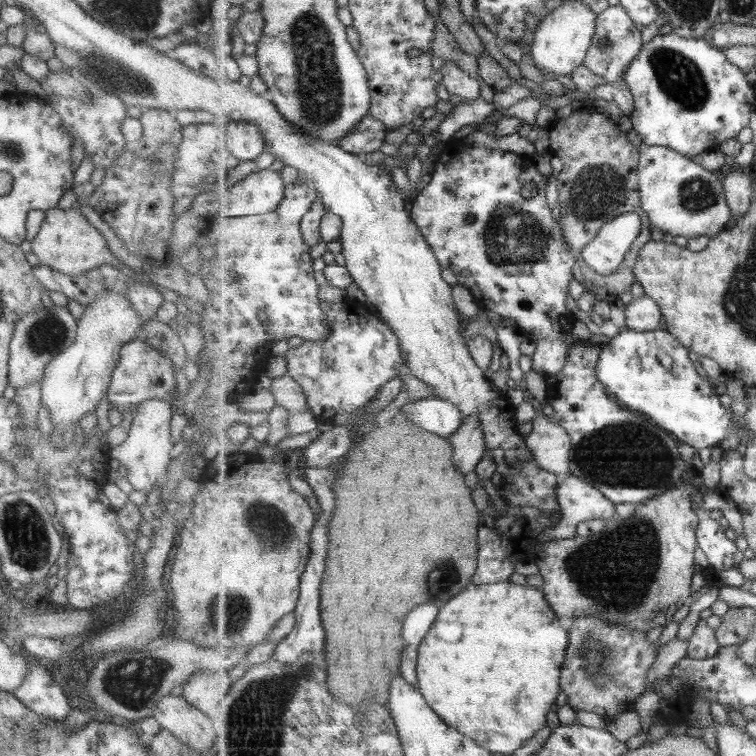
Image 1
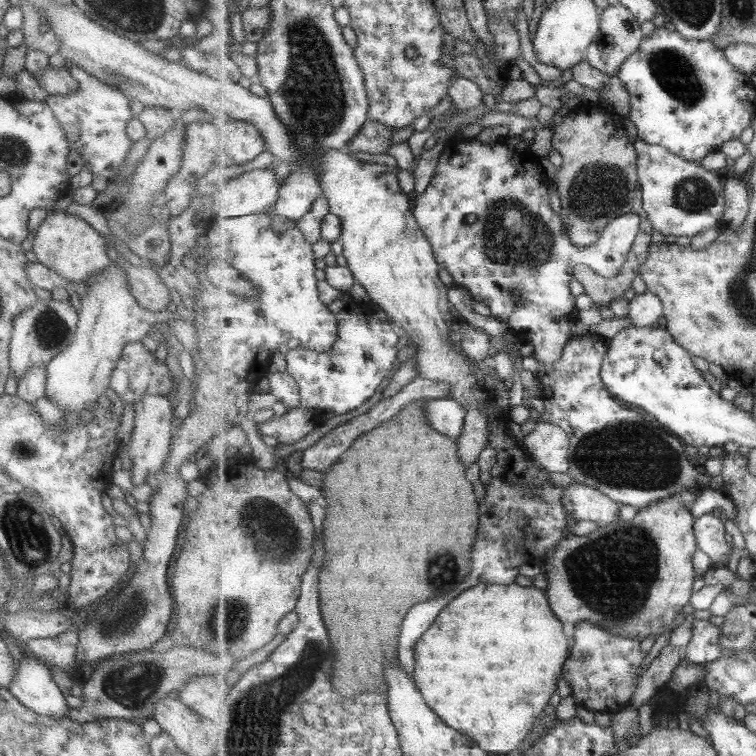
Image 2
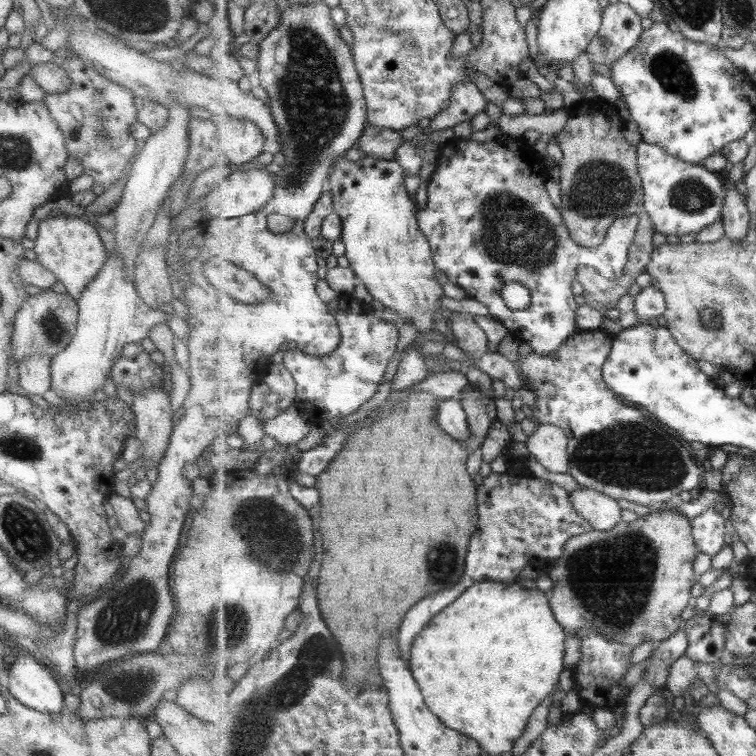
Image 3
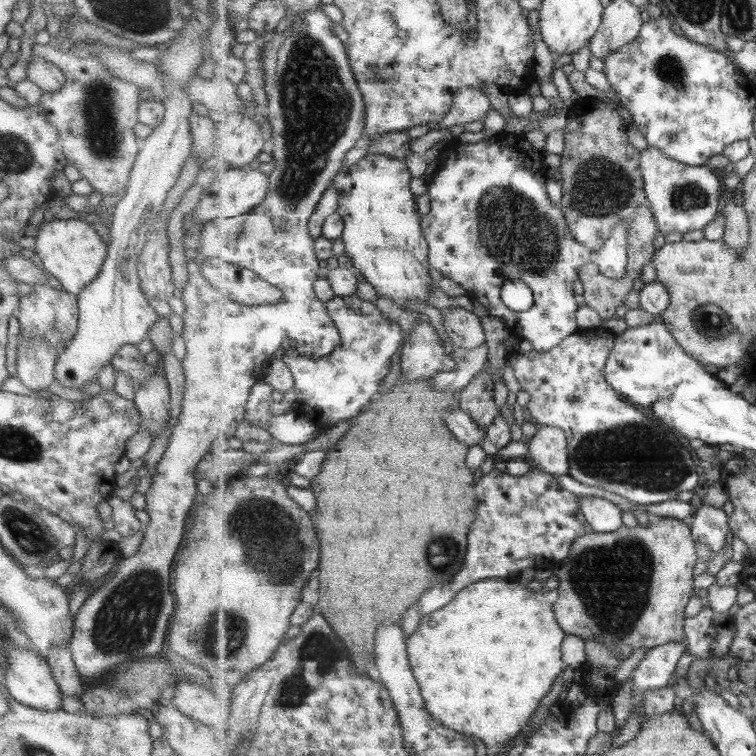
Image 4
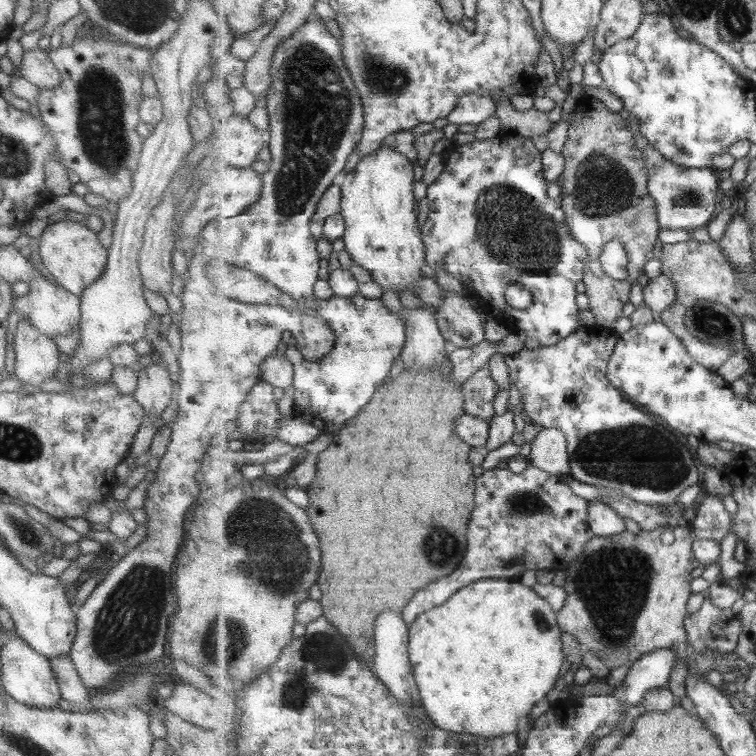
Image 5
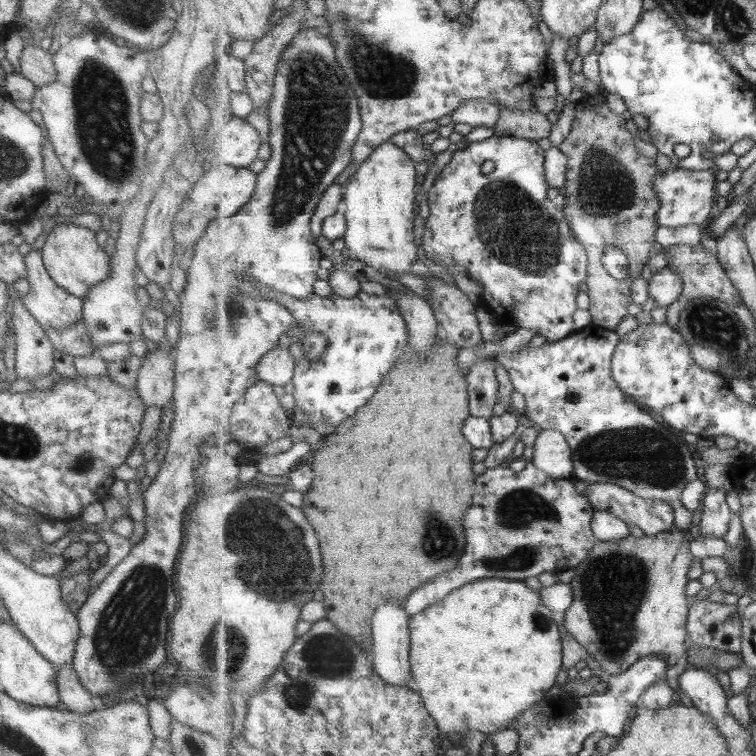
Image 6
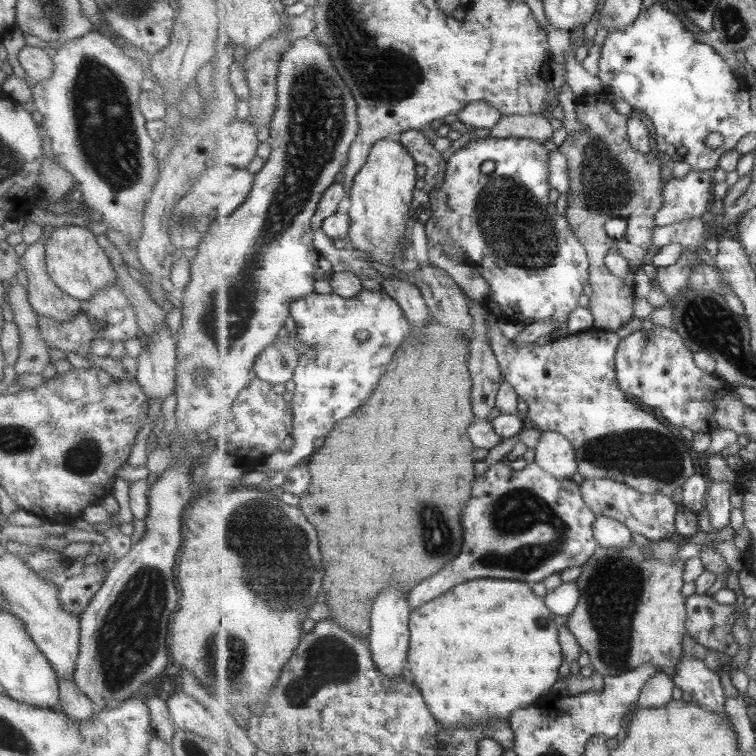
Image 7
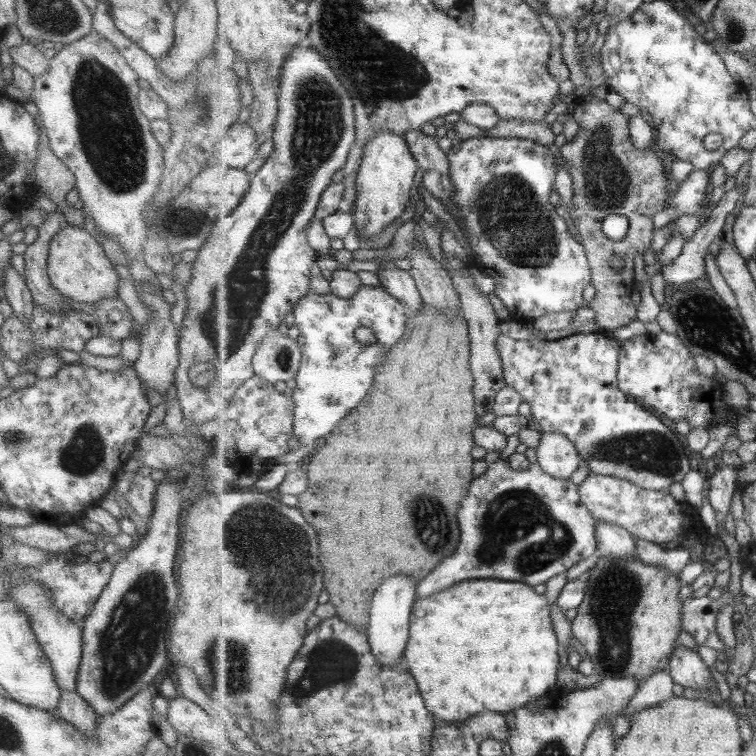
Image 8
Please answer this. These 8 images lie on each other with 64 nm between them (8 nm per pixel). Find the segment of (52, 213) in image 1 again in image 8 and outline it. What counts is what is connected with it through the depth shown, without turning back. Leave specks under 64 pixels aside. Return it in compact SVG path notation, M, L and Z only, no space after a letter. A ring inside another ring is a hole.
M67 224L51 238L47 249L46 274L49 283L62 296L80 304L91 304L116 294L119 278L114 265L105 257L102 246L85 229Z

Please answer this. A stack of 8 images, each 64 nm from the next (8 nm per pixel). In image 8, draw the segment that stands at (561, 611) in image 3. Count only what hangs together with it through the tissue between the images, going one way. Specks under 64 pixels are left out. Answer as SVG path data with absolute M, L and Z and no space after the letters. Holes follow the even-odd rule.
M637 554L633 558L599 556L597 563L589 571L589 588L583 604L577 609L572 628L577 640L591 658L594 672L603 678L627 678L643 683L653 674L668 671L673 651L677 650L675 642L681 630L685 630L685 604L679 600L679 592L684 585L680 576L681 571L669 572L664 568L645 564L640 561Z

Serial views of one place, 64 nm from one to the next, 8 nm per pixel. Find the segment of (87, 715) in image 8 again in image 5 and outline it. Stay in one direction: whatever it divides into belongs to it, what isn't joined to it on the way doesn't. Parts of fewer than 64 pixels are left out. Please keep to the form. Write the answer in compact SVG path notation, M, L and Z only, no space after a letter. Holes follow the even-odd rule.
M68 654L57 656L57 658L49 658L48 661L51 665L51 671L55 678L60 698L72 706L71 710L90 710L91 690L80 682Z

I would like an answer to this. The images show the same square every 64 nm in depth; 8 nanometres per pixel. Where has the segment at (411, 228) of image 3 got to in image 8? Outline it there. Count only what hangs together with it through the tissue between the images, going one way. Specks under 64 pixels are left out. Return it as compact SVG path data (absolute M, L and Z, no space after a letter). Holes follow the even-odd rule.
M383 129L369 137L369 143L365 143L365 158L357 178L357 199L353 208L356 219L354 234L361 247L369 248L366 245L367 239L391 226L393 220L405 212L411 200L411 188L415 186L417 170L417 159L413 156L405 136Z

